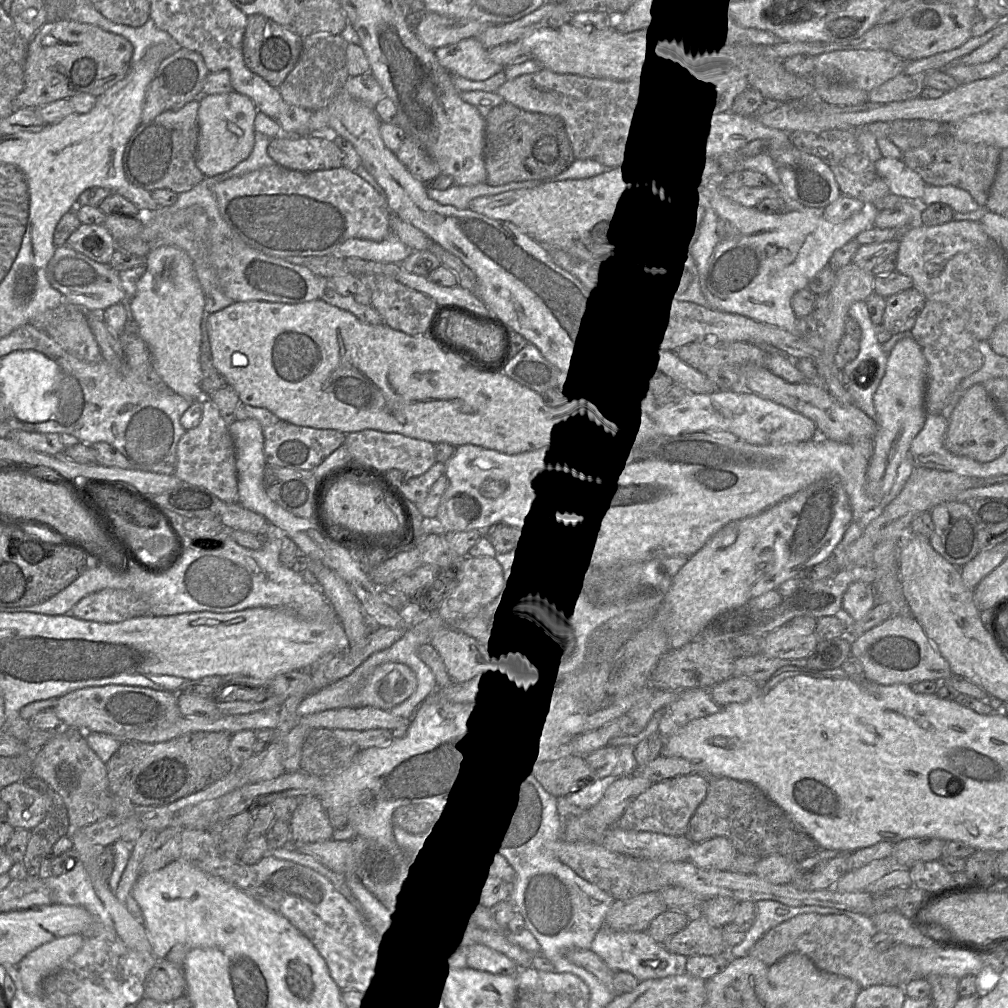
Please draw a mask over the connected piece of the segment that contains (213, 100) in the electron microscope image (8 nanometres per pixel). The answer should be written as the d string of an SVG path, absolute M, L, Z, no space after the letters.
M235 91L206 95L197 100L200 105L196 165L205 177L214 177L228 172L250 156L254 148L254 122L258 110L248 96Z

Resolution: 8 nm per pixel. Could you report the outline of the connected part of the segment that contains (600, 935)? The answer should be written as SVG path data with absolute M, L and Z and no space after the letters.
M603 925L593 938L590 950L598 955L613 972L629 973L639 982L686 973L687 957L670 953L663 945L656 943L646 931L617 932Z

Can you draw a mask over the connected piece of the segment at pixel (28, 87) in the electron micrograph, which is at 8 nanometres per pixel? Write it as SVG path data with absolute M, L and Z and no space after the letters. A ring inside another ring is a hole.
M69 19L49 20L27 45L24 68L25 86L14 99L14 109L38 108L81 93L99 97L127 75L132 66L133 52L134 47L128 39L98 26Z

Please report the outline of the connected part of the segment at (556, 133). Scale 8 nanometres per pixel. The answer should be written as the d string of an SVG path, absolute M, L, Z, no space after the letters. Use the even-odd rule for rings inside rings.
M506 101L494 107L485 119L483 158L490 186L549 179L576 160L563 121L554 116L524 111Z

